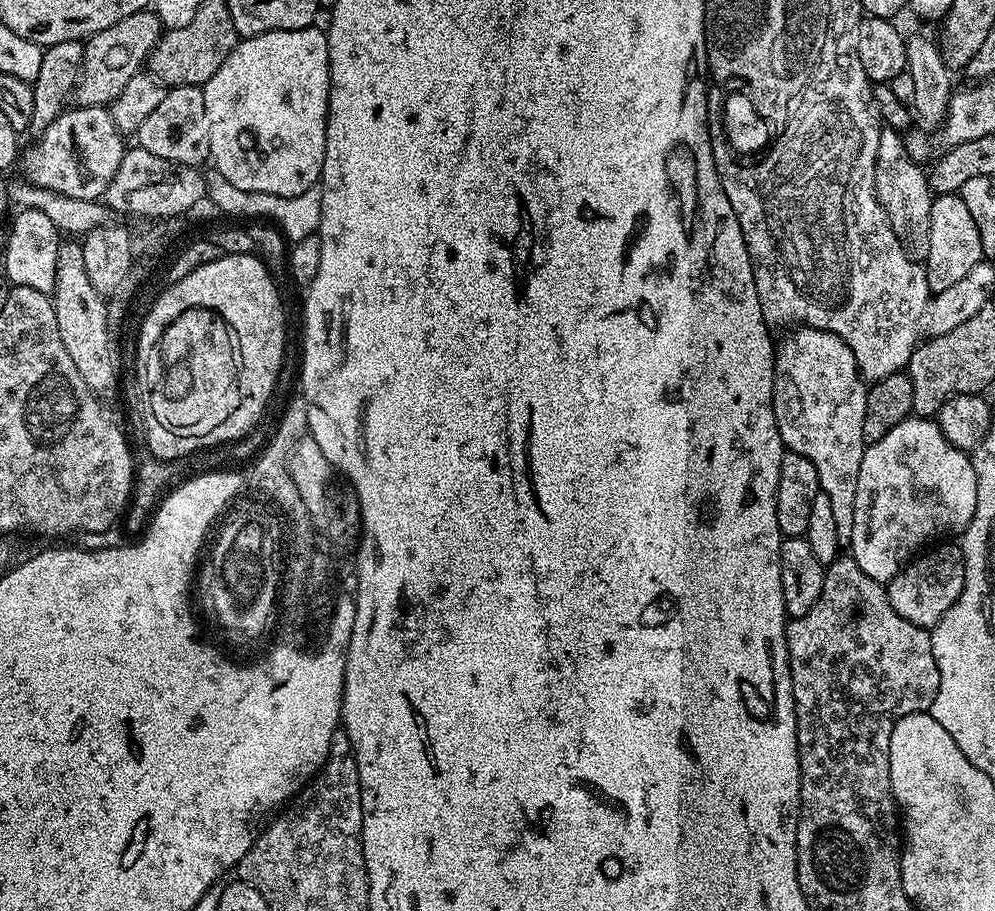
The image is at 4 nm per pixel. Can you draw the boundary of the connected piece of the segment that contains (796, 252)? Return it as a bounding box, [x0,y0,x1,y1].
[716,38,933,382]

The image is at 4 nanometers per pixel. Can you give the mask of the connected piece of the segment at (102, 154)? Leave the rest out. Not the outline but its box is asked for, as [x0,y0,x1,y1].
[22,107,126,201]

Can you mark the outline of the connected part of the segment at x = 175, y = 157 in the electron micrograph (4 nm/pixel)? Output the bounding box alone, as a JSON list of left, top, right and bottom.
[134,85,210,168]

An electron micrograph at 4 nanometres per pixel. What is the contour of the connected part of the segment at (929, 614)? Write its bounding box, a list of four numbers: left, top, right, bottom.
[886,542,966,628]

